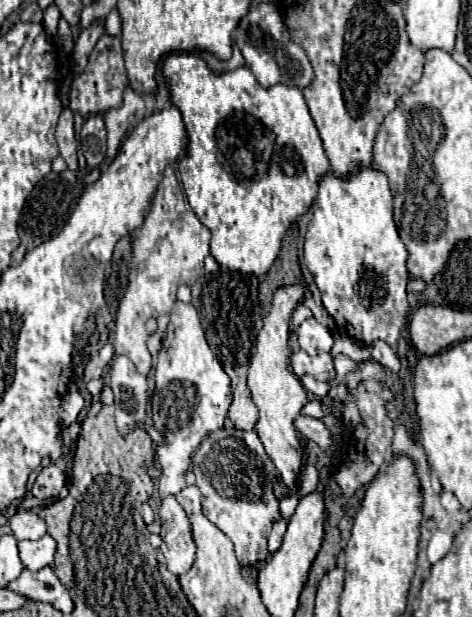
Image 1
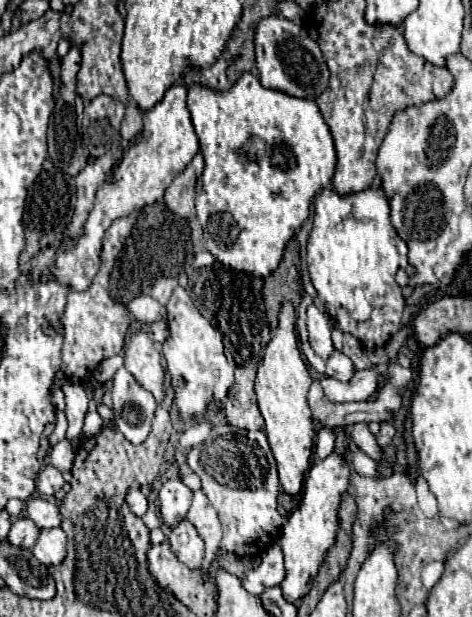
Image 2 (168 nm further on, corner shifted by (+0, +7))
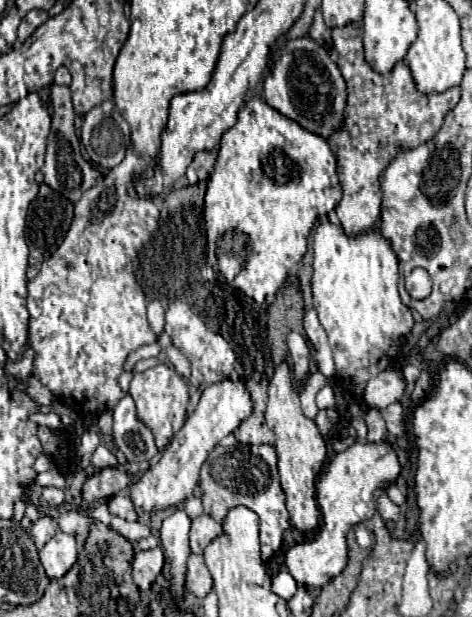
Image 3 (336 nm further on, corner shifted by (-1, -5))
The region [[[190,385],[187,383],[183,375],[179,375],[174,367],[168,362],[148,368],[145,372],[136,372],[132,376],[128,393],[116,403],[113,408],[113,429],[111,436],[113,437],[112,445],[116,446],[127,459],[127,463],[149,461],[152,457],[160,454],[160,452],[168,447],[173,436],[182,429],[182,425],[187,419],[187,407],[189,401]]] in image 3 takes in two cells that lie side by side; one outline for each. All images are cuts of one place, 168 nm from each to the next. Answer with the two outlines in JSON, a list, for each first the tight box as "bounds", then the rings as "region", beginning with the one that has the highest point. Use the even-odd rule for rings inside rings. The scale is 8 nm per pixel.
[{"bounds":[128,361,190,452],"region":[[[166,361],[154,368],[148,368],[145,372],[136,372],[132,376],[128,393],[134,400],[138,419],[151,428],[155,435],[155,444],[160,452],[168,447],[173,436],[182,429],[187,419],[190,390],[190,385],[183,375],[179,375]]]},{"bounds":[112,393,160,463],"region":[[[129,393],[113,408],[112,445],[116,446],[127,459],[127,463],[149,461],[160,454],[155,444],[155,435],[151,428],[138,419],[134,400]]]}]

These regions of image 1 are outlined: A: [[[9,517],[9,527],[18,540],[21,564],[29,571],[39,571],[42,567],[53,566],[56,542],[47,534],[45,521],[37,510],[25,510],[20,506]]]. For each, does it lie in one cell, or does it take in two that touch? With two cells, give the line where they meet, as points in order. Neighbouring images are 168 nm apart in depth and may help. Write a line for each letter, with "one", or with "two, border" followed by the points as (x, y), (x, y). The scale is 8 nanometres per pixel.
A: two, border (46, 534), (35, 539), (18, 540)

